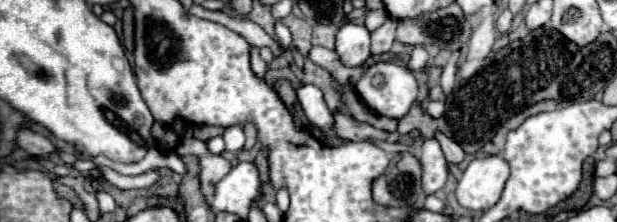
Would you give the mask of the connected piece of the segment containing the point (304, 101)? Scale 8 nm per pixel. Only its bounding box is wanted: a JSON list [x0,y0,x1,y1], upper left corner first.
[297,85,349,147]

